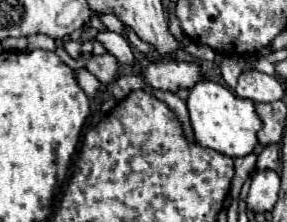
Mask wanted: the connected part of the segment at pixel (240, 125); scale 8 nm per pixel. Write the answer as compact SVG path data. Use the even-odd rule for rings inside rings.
M200 81L190 89L190 97L186 103L188 103L188 111L190 111L194 139L200 147L214 149L228 157L244 157L254 151L254 147L258 143L256 133L260 131L262 121L258 119L252 99L242 99L220 83Z

